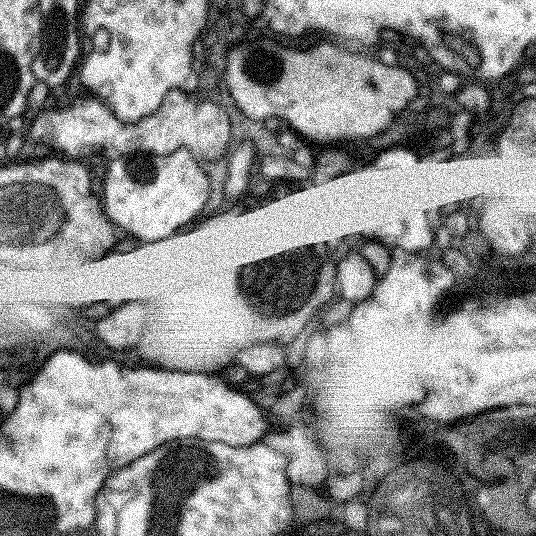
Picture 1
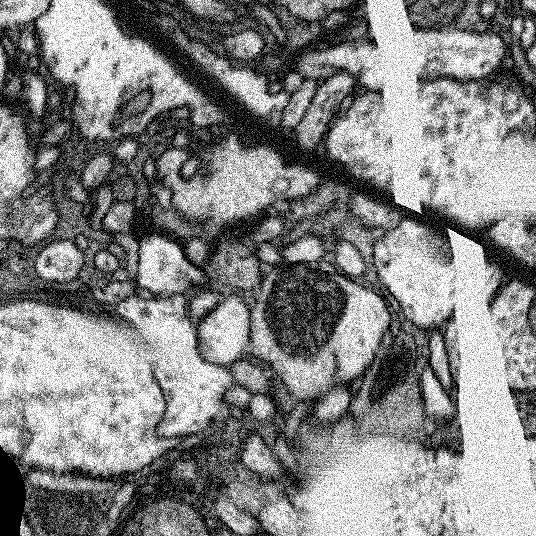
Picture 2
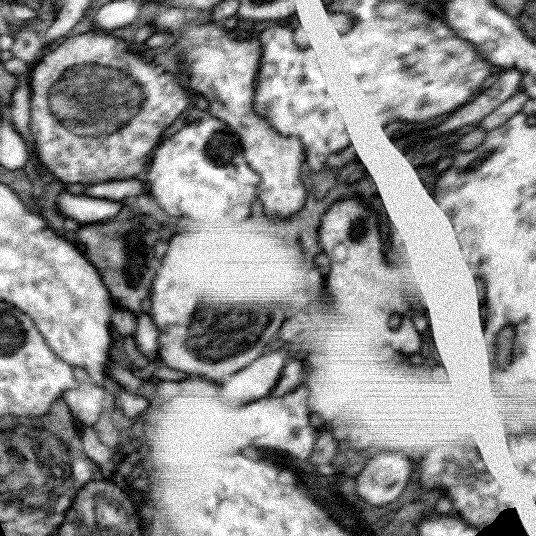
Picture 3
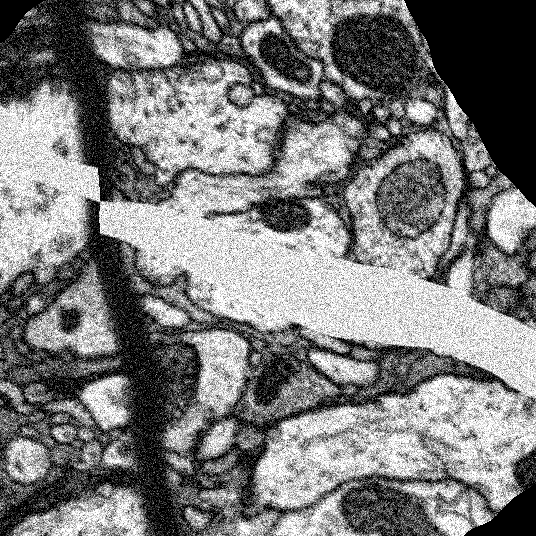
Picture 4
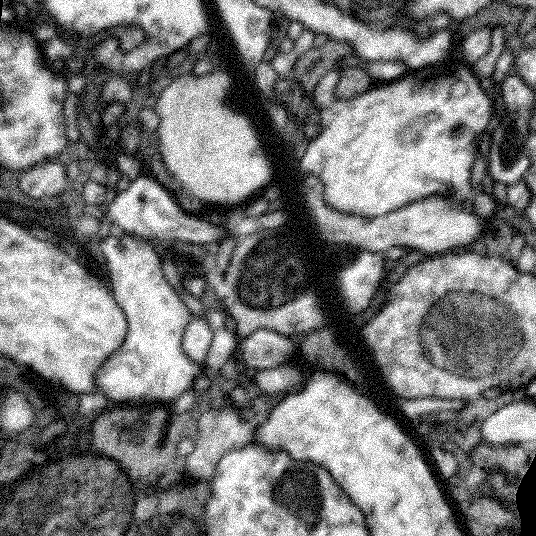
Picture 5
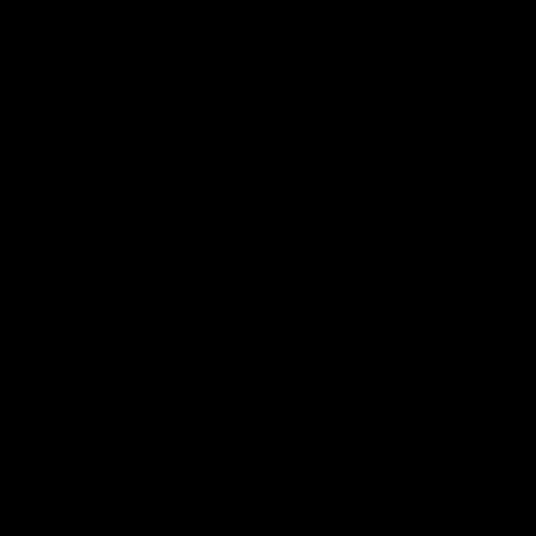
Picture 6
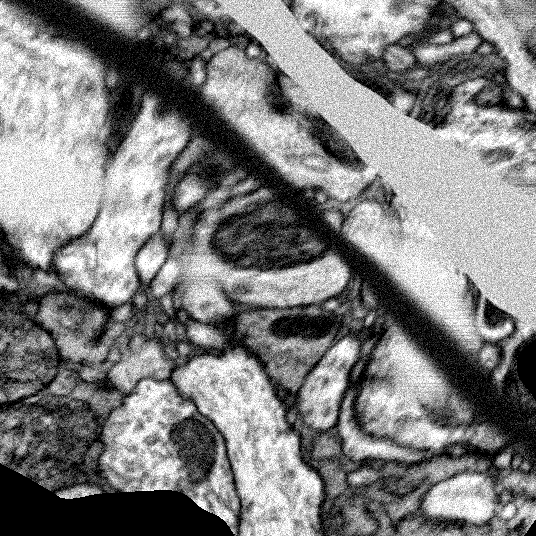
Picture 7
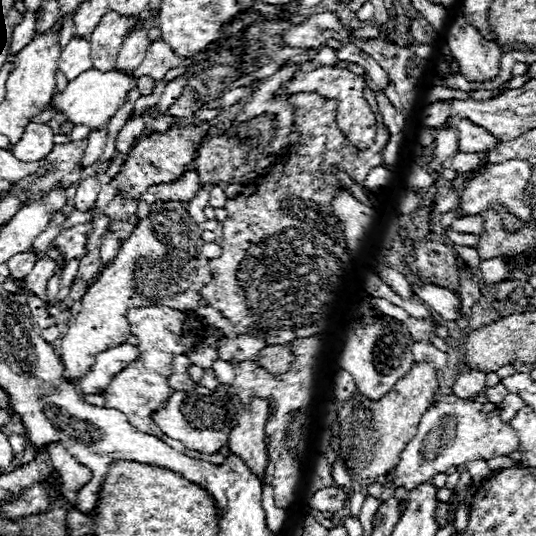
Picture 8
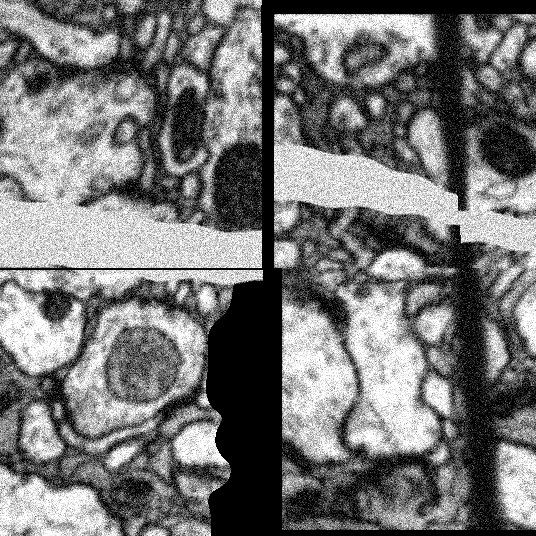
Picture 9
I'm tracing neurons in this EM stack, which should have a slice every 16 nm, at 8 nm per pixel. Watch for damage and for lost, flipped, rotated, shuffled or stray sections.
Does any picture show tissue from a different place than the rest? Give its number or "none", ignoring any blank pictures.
8

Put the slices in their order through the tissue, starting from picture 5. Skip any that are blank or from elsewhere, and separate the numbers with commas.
5, 7, 9, 1, 4, 3, 2

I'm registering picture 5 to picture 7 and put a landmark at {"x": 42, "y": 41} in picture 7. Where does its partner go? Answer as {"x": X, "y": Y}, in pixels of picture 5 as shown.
{"x": 3, "y": 254}

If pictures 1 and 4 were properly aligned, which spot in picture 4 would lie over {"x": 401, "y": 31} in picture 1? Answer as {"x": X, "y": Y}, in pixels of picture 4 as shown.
{"x": 11, "y": 281}

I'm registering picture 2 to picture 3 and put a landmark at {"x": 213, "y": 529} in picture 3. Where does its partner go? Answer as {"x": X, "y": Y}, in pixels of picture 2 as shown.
{"x": 95, "y": 430}

